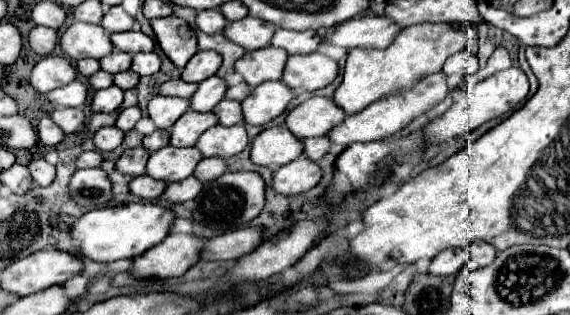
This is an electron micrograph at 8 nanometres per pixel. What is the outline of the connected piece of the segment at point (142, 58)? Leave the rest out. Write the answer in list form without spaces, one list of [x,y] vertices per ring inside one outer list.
[[[148,52],[148,54],[136,54],[130,66],[134,72],[138,72],[140,76],[152,76],[160,70],[160,58],[156,52]]]

